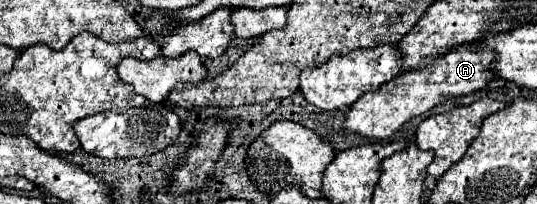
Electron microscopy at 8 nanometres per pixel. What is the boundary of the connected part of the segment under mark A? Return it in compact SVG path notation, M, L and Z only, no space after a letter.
M460 45L448 51L444 57L436 59L430 67L402 73L394 77L390 83L382 85L378 91L362 95L346 113L344 129L350 129L354 133L360 133L362 137L372 139L388 139L392 133L396 133L408 119L418 117L426 113L428 109L460 95L470 95L488 85L488 81L494 77L492 63L496 59L496 53L492 49L476 49L472 45Z

